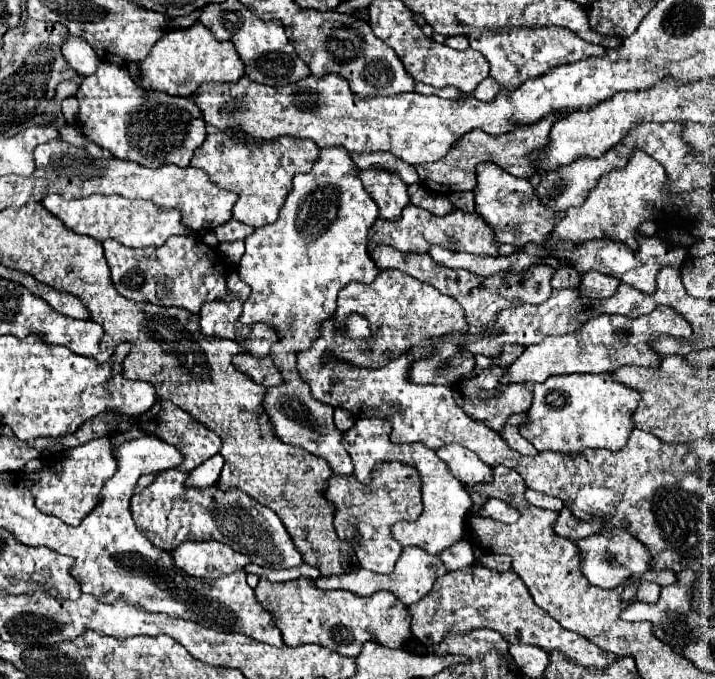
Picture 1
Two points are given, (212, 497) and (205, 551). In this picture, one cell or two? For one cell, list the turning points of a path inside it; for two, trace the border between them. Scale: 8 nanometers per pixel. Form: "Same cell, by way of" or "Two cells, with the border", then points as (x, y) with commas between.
Two cells, with the border (172, 553), (183, 542), (216, 540), (230, 546), (239, 554), (246, 554), (250, 558), (250, 562)

